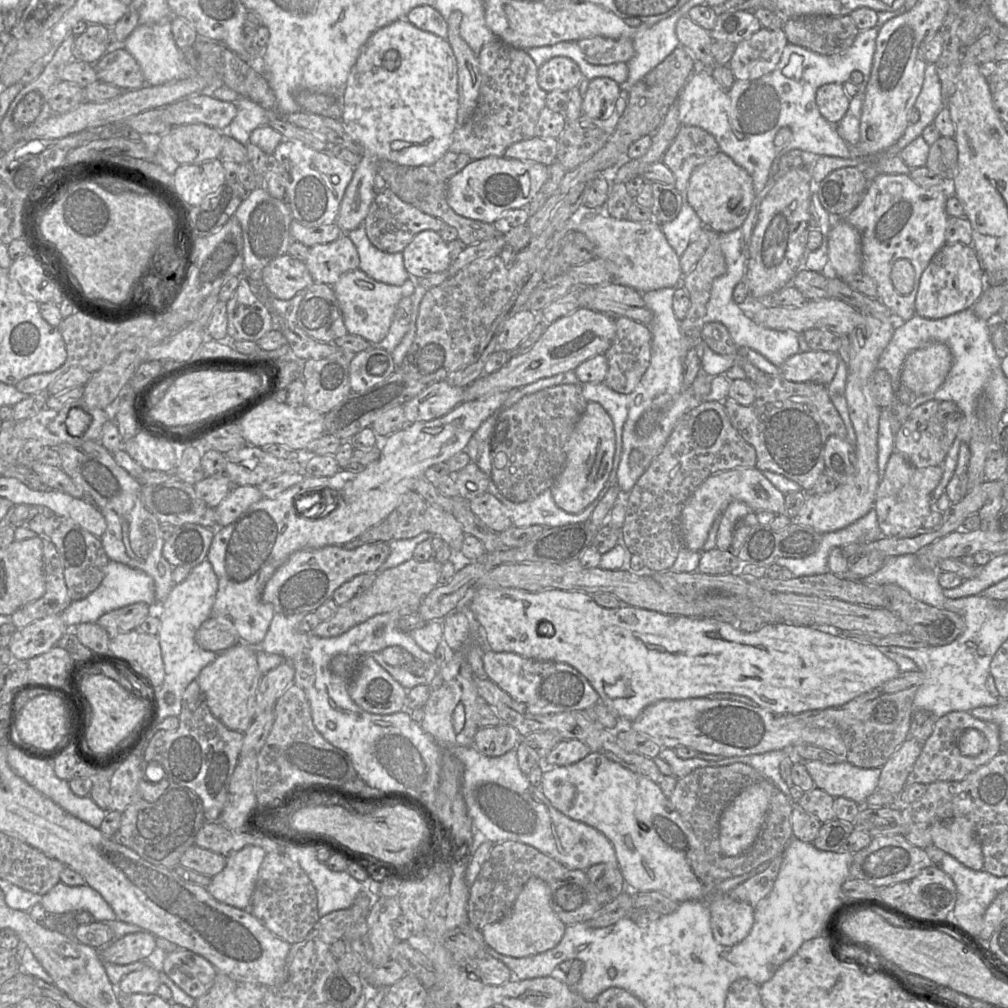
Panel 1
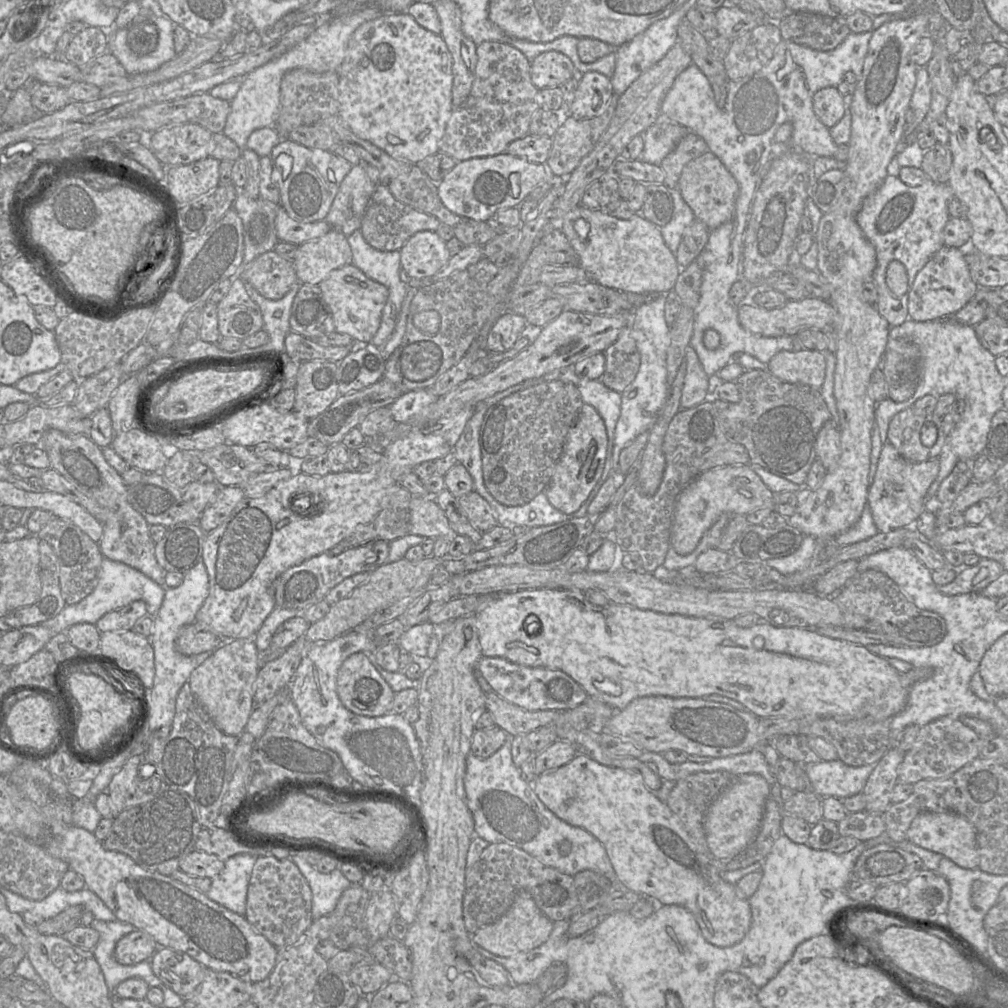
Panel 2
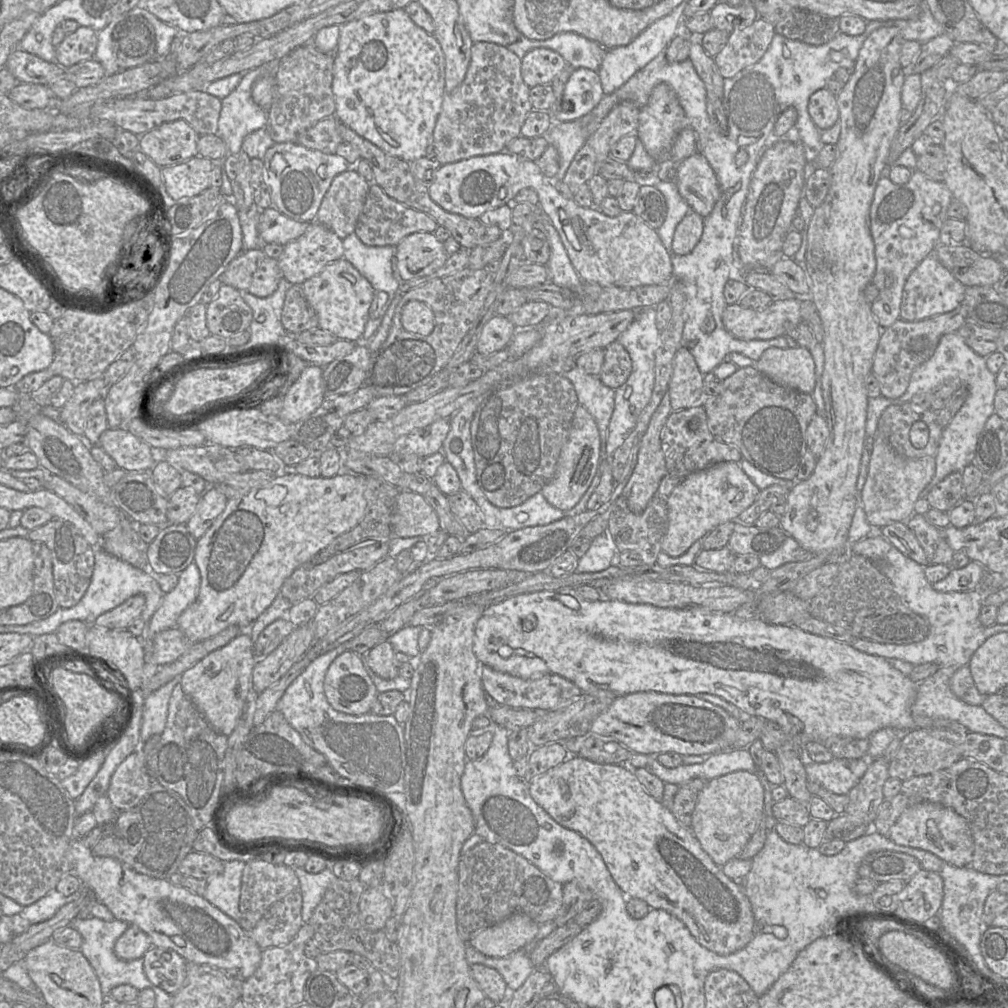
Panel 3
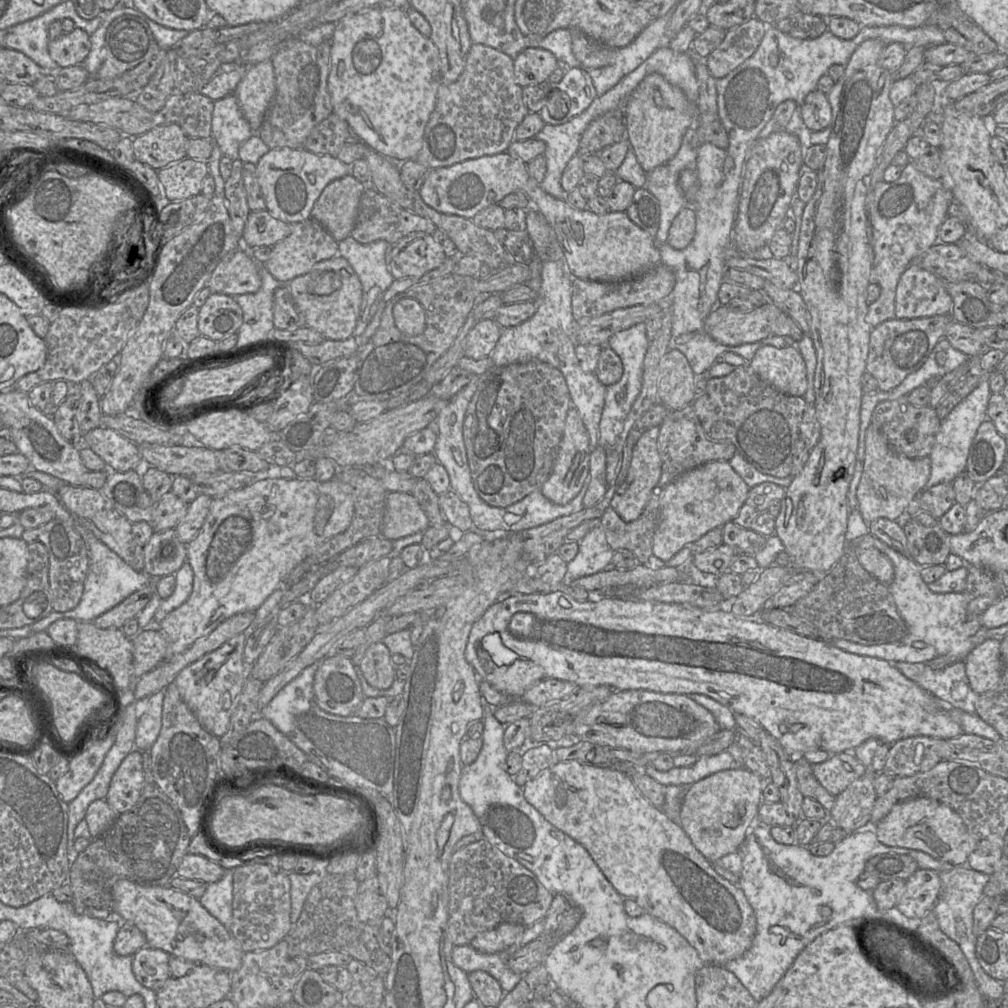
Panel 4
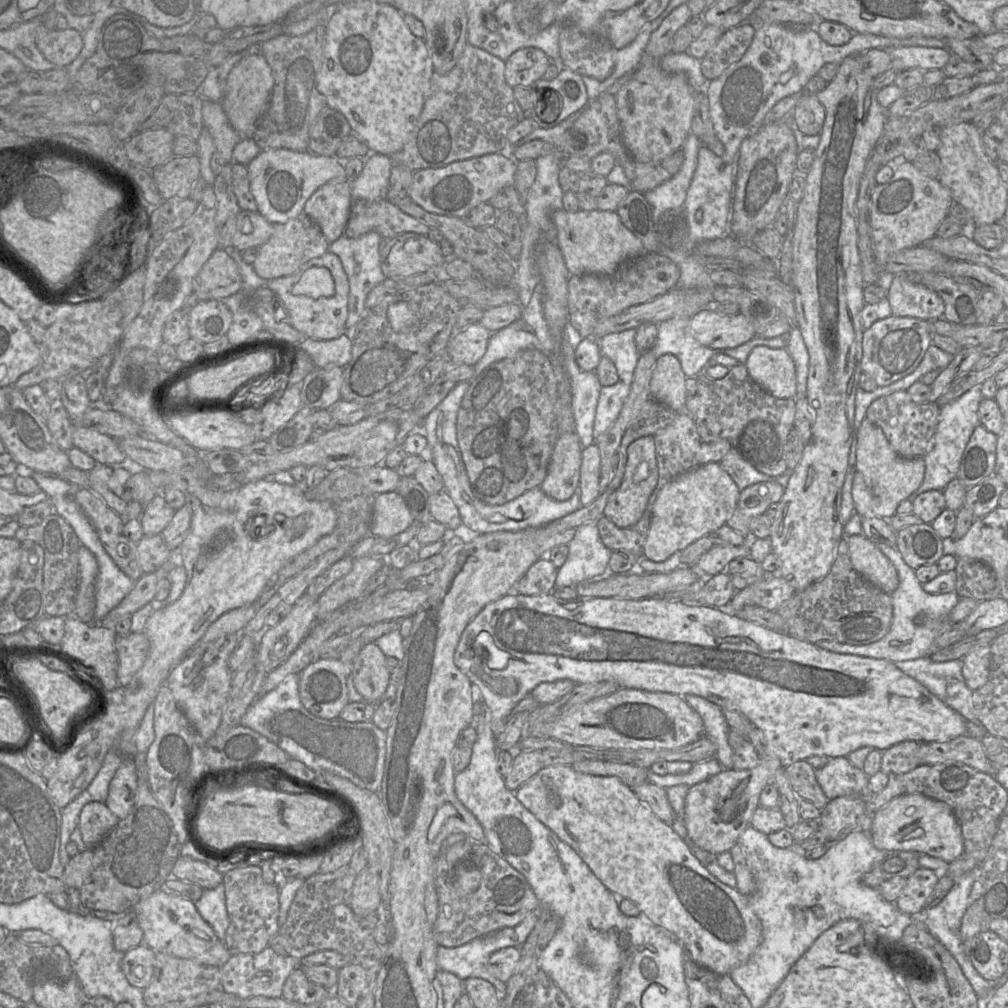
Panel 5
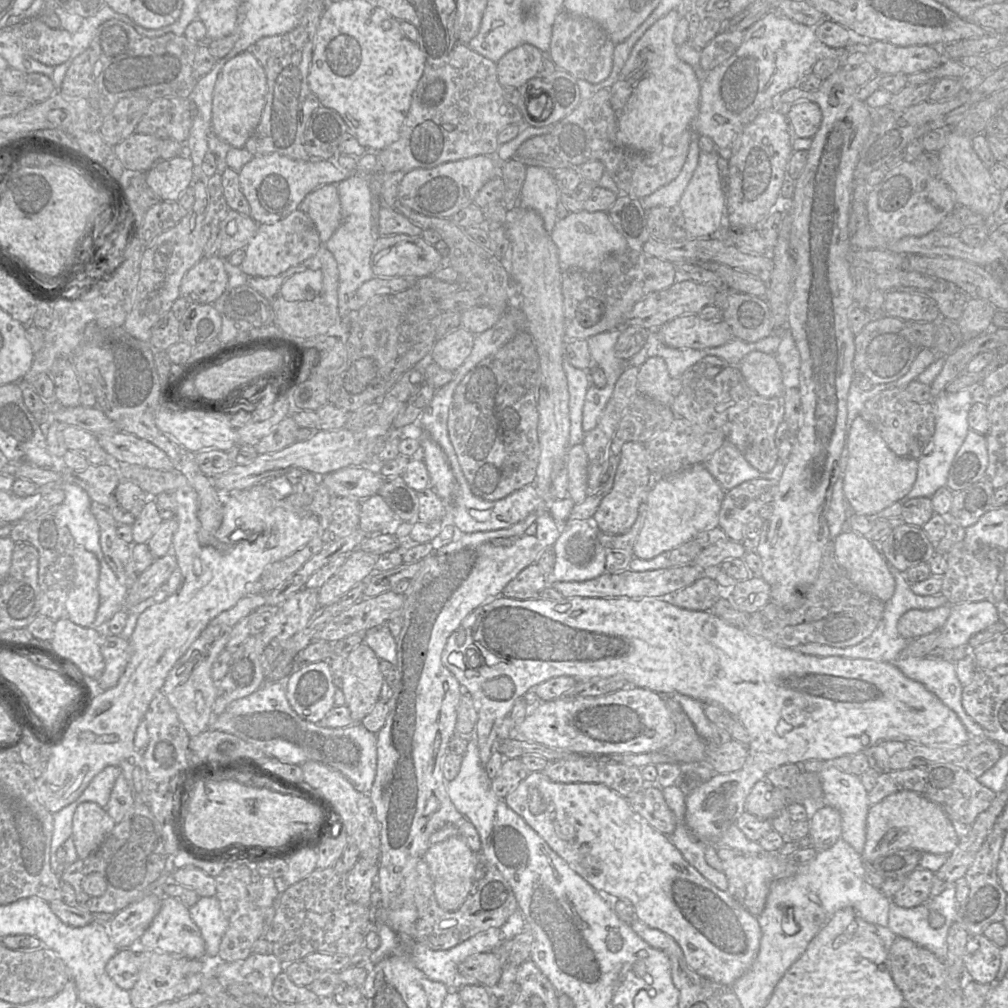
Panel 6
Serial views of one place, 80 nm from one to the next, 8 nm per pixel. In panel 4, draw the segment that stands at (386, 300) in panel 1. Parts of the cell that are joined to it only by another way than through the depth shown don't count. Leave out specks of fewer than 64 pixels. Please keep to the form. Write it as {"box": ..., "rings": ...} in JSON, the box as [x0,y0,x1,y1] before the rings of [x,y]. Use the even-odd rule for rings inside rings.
{"box":[282,255,363,340],"rings":[[[337,255],[320,261],[308,273],[282,283],[282,286],[289,289],[306,327],[320,333],[325,340],[344,340],[353,335],[363,290],[357,274],[345,258]]]}

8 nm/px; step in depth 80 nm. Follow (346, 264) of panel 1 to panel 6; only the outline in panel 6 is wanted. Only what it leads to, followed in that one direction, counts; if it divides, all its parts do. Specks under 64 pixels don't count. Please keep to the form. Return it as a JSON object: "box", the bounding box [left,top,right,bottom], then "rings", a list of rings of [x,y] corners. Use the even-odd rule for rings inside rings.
{"box":[239,209,321,276],"rings":[[[297,209],[274,224],[259,225],[255,236],[244,249],[245,257],[239,268],[248,276],[277,276],[314,256],[321,245],[314,222]]]}

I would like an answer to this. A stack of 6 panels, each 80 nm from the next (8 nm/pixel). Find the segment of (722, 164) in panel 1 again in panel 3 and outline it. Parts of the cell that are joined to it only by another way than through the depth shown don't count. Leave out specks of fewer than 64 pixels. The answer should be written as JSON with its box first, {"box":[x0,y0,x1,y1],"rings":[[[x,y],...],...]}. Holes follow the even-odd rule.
{"box":[677,153,720,218],"rings":[[[695,153],[680,164],[677,187],[690,208],[703,218],[711,213],[720,197],[716,175],[701,153]]]}

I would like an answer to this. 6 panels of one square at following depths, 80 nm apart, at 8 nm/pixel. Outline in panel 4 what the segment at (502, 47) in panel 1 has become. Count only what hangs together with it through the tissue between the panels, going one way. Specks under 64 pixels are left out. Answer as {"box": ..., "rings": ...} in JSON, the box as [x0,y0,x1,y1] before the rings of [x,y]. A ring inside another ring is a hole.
{"box":[413,43,529,169],"rings":[[[472,43],[464,70],[458,79],[451,84],[441,83],[435,108],[424,130],[422,148],[413,160],[435,169],[505,152],[514,141],[517,126],[528,113],[529,110],[523,101],[522,87],[515,81],[514,59],[490,46]]]}

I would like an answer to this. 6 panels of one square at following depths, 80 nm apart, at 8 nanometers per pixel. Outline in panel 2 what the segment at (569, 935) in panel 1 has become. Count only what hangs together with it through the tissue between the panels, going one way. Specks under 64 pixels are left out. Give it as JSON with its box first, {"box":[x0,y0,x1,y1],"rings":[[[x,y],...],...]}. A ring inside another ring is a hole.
{"box":[473,919,581,984],"rings":[[[571,919],[555,921],[548,940],[530,951],[520,952],[509,957],[500,957],[473,943],[473,947],[486,958],[495,960],[509,973],[512,983],[527,984],[536,980],[554,963],[565,962],[569,956],[569,944],[581,936],[570,938],[567,935]]]}

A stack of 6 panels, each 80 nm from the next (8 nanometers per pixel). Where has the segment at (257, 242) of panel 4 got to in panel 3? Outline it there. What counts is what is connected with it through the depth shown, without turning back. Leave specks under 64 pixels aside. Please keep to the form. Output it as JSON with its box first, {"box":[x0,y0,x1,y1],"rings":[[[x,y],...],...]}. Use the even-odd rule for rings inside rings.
{"box":[258,207,309,245],"rings":[[[274,207],[260,212],[258,232],[265,244],[285,245],[304,234],[309,223],[295,221]]]}

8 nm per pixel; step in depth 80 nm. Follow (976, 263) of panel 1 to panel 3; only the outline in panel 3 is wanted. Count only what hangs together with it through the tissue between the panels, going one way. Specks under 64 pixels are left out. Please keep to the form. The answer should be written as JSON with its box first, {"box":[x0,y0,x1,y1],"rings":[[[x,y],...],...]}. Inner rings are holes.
{"box":[900,255,966,321],"rings":[[[928,255],[911,272],[904,285],[900,319],[920,321],[953,311],[964,299],[966,286],[959,282],[933,255]]]}

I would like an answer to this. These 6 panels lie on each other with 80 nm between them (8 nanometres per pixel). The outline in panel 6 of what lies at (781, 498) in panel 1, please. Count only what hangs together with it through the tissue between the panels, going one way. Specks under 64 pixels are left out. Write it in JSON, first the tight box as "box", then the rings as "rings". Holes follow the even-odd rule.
{"box":[632,464,725,559],"rings":[[[703,464],[694,465],[657,482],[644,502],[646,517],[632,551],[633,557],[653,559],[693,540],[700,532],[717,527],[725,493]]]}

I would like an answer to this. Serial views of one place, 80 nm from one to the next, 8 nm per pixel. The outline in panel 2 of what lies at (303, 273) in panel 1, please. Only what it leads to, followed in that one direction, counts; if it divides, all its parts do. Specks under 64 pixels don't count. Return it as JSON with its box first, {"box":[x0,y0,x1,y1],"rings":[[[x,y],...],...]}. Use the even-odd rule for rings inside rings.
{"box":[239,251,299,299],"rings":[[[274,251],[266,252],[246,265],[242,261],[239,278],[249,283],[263,297],[280,299],[294,284],[299,283],[292,260]]]}

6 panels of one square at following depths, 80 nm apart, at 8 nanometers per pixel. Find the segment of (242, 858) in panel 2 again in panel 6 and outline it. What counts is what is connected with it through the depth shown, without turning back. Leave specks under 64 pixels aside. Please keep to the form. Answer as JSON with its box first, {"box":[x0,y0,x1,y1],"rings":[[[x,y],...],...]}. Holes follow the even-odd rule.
{"box":[189,896,228,961],"rings":[[[216,896],[200,897],[189,908],[190,917],[198,926],[205,942],[206,956],[204,959],[216,961],[219,946],[228,927],[228,920],[224,915]]]}

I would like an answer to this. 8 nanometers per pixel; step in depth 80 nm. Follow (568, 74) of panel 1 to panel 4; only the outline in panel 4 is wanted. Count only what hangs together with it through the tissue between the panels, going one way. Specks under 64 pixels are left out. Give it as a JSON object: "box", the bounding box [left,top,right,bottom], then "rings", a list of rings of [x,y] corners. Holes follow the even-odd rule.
{"box":[514,48,559,87],"rings":[[[526,48],[514,58],[515,81],[521,87],[547,81],[559,66],[556,56],[543,48]]]}

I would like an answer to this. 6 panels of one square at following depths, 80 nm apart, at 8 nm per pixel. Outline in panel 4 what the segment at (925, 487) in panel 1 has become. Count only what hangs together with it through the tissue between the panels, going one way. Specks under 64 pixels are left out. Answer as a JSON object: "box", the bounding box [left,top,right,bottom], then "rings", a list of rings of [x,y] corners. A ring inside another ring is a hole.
{"box":[856,423,931,524],"rings":[[[870,423],[865,434],[863,472],[856,492],[857,508],[864,521],[869,524],[879,518],[891,521],[902,519],[909,503],[926,485],[930,472],[931,460],[929,457],[908,459],[897,453],[878,428]]]}

